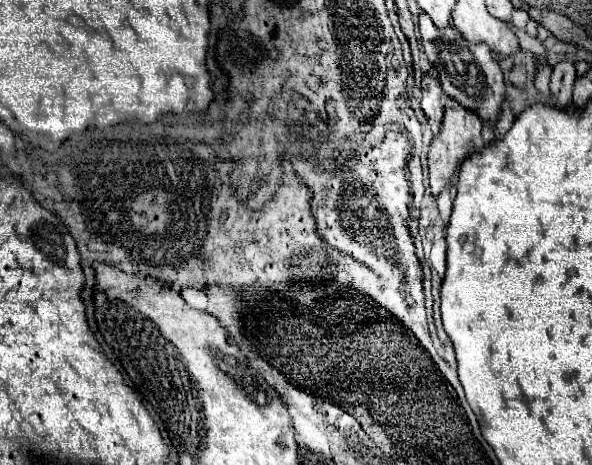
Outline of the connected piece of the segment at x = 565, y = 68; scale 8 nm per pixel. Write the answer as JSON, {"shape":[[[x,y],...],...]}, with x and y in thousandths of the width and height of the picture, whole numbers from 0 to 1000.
{"shape":[[[949,129],[936,142],[932,172],[929,172],[929,198],[939,211],[939,224],[946,232],[956,232],[966,224],[966,185],[973,172],[973,142],[963,129]]]}

